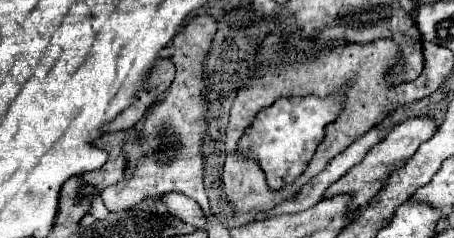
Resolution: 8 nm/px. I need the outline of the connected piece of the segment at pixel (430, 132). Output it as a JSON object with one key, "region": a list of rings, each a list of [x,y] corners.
{"region":[[[430,116],[412,118],[412,120],[406,120],[406,122],[398,124],[392,132],[386,134],[386,138],[384,138],[380,144],[376,144],[376,146],[366,154],[366,158],[364,158],[360,164],[356,164],[346,176],[342,176],[338,182],[334,182],[334,184],[328,188],[326,196],[350,194],[350,196],[352,196],[352,210],[370,204],[372,198],[374,198],[374,194],[378,194],[376,190],[382,190],[382,186],[386,184],[388,176],[390,176],[394,170],[402,168],[402,166],[414,156],[414,152],[418,150],[418,146],[420,146],[422,142],[426,142],[430,136],[434,136],[436,130],[438,130],[438,124],[436,124],[436,120],[430,118]]]}

